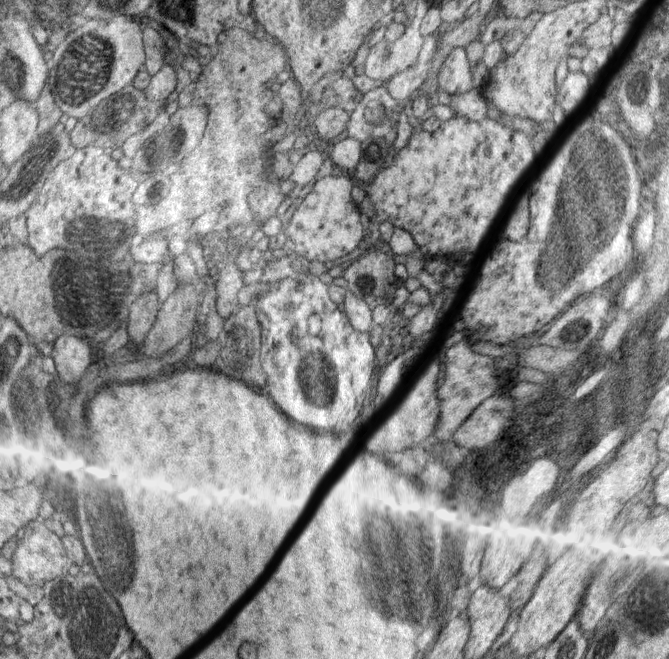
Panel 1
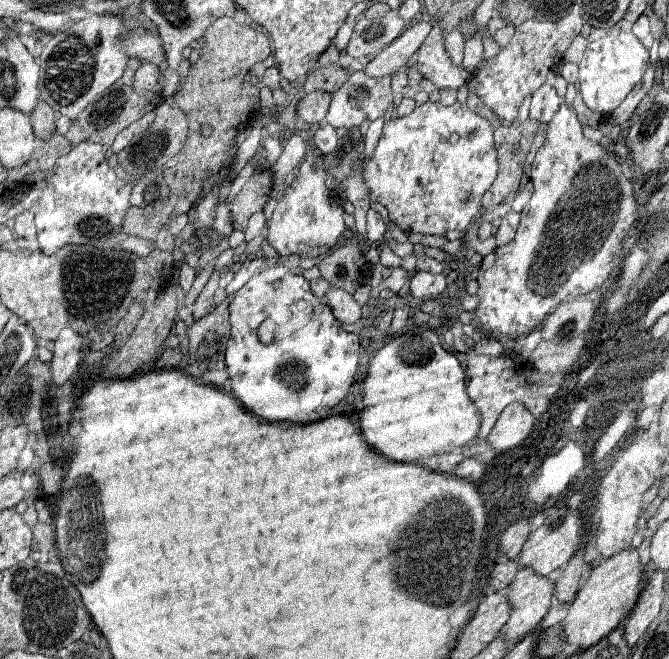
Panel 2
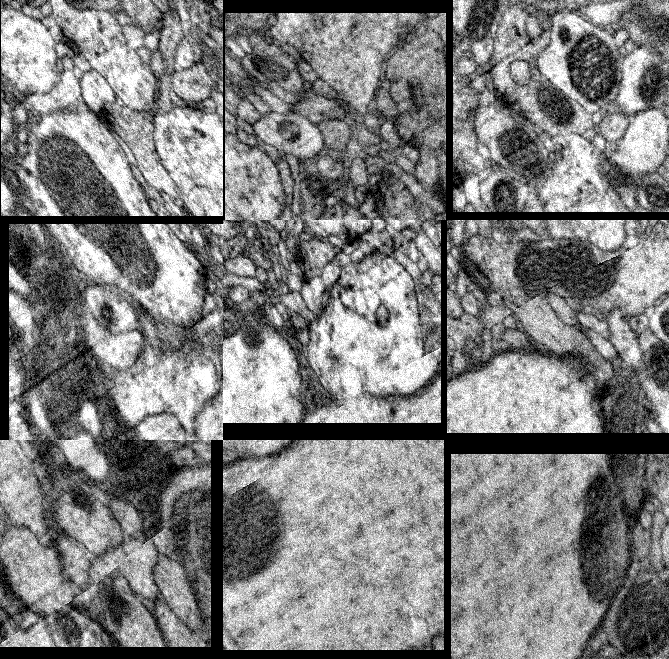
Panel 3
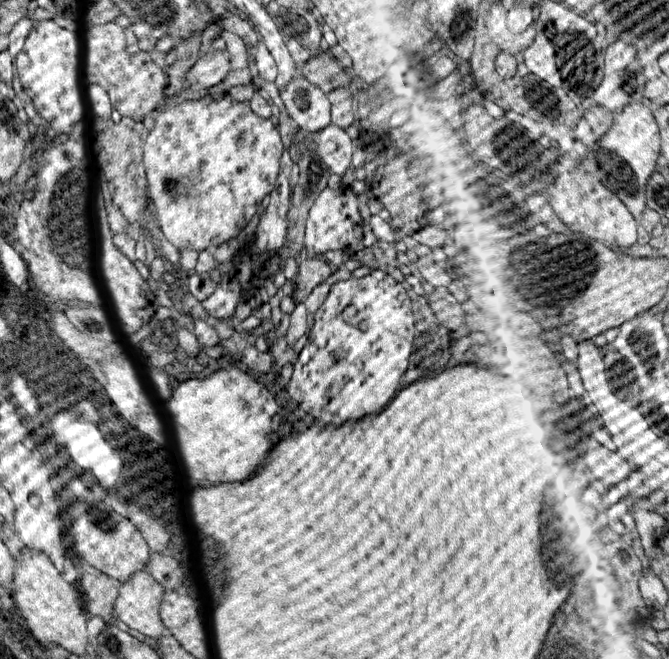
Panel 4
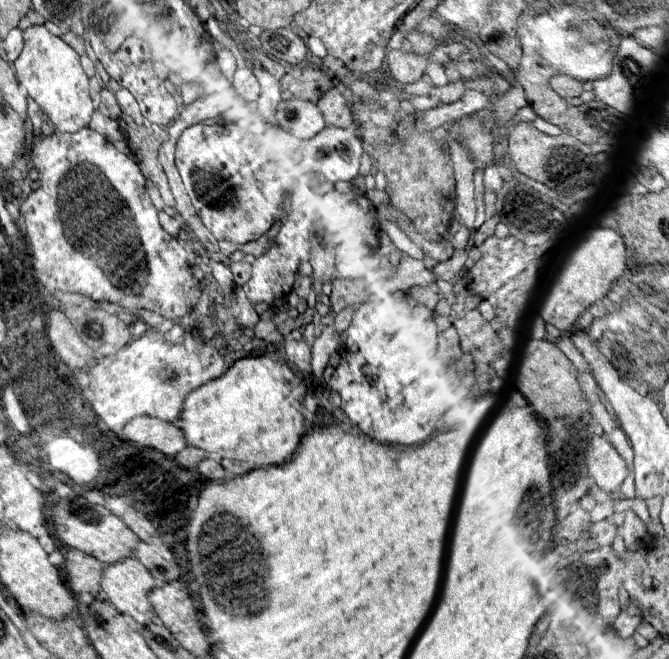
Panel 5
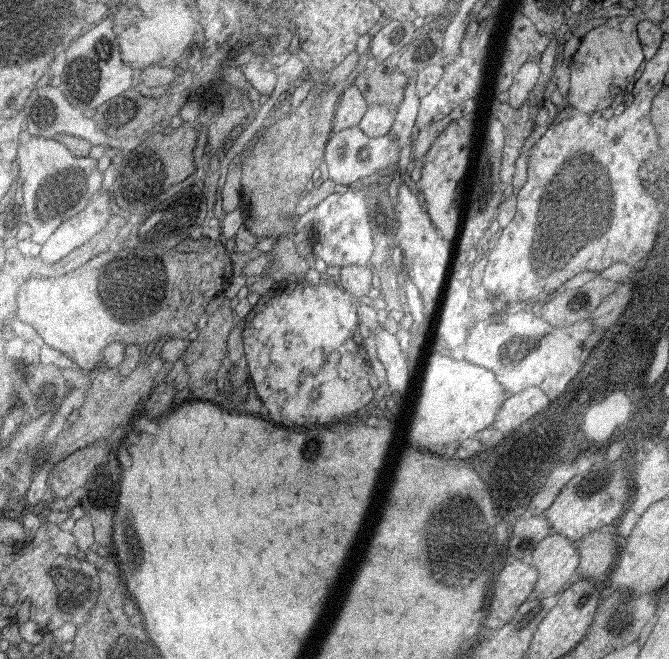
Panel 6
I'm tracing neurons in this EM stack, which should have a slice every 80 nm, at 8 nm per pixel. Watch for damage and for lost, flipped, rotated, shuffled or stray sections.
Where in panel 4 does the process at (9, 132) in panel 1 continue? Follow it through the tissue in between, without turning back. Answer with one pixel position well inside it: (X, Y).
(623, 163)

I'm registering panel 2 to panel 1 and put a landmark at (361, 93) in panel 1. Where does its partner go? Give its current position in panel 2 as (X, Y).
(340, 75)

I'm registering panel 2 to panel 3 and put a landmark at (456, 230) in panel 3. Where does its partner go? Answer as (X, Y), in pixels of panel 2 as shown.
(194, 235)

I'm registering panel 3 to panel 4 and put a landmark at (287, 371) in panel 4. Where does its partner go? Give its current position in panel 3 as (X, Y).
(305, 342)

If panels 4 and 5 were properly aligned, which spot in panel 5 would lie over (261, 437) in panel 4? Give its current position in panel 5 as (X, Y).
(305, 422)

